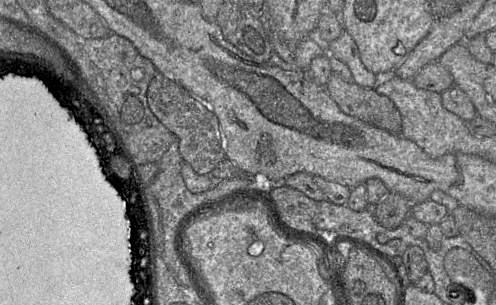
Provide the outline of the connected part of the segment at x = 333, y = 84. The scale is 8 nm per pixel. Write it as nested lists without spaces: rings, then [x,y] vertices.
[[[333,72],[325,87],[345,114],[390,133],[401,134],[400,112],[387,96],[377,93],[374,88],[346,81]]]

